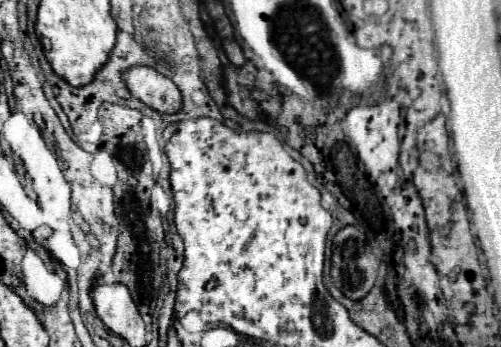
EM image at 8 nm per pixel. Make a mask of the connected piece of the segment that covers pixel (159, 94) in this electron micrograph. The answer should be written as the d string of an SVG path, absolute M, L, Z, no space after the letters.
M136 66L124 72L124 82L134 98L138 98L144 106L160 112L172 114L182 108L182 94L178 86L148 66Z

